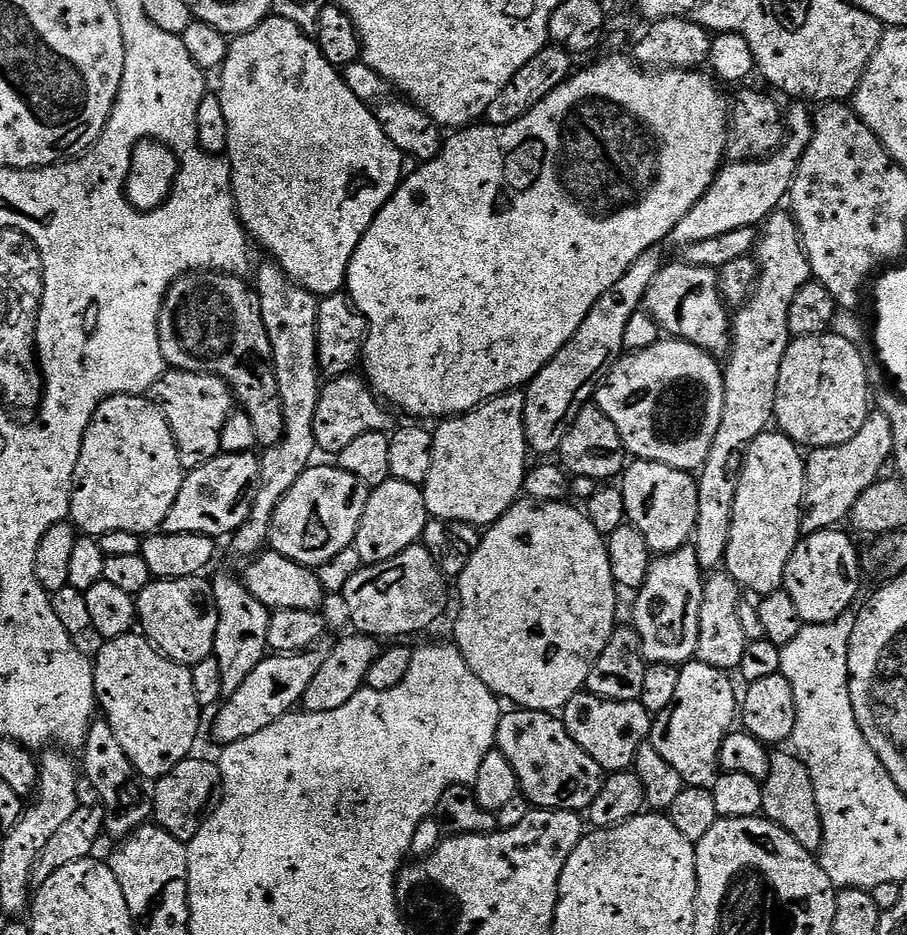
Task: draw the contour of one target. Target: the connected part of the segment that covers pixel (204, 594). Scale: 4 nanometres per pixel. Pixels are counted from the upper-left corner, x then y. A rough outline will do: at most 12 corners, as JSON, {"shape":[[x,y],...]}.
{"shape":[[203,575],[136,597],[138,628],[174,662],[209,659],[218,630]]}

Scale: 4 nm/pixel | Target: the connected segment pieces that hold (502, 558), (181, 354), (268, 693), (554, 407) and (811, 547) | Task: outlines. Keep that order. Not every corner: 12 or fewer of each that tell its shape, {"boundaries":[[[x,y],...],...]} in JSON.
{"boundaries":[[[521,498],[455,581],[456,649],[559,713],[618,627],[605,537]],[[185,272],[160,311],[165,365],[222,378],[261,449],[284,437],[258,298]],[[329,645],[269,654],[227,697],[217,745],[266,730],[303,701]],[[657,246],[594,302],[567,346],[526,385],[533,453],[566,430],[625,351],[666,263]],[[836,528],[807,533],[783,591],[805,624],[834,622],[860,592],[862,556]]]}

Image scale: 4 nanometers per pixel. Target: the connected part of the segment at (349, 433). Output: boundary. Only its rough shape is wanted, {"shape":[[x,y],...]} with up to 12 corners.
{"shape":[[363,375],[333,376],[314,410],[316,447],[341,452],[391,414]]}

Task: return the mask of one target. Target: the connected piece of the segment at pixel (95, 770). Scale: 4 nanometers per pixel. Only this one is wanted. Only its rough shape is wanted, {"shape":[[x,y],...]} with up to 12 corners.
{"shape":[[107,722],[92,723],[80,764],[127,839],[153,815],[143,779]]}

